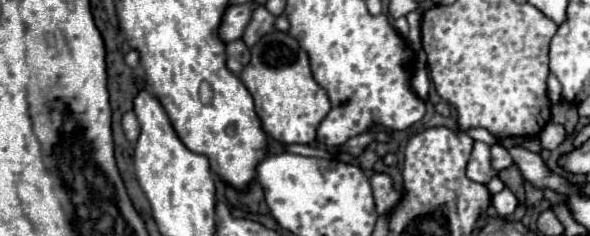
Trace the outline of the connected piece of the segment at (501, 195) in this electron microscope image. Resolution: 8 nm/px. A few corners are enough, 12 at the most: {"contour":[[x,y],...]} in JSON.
{"contour":[[510,188],[492,196],[498,216],[516,210],[518,200]]}

